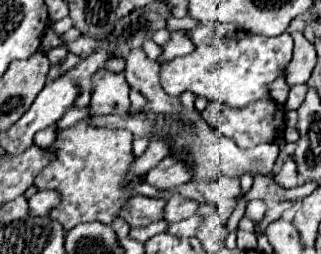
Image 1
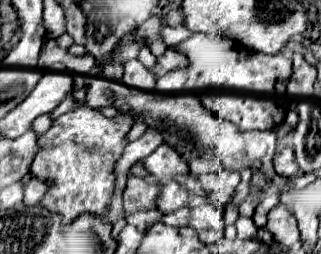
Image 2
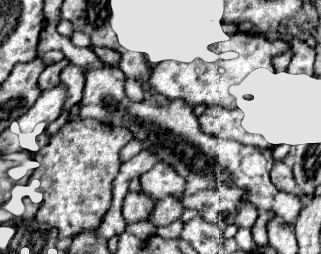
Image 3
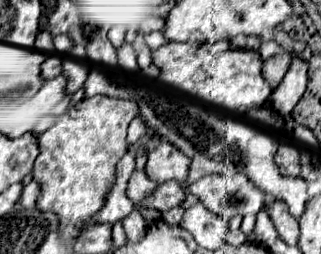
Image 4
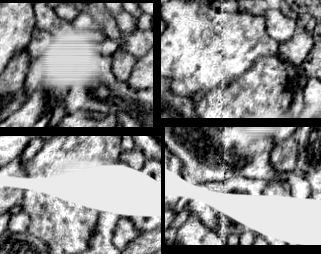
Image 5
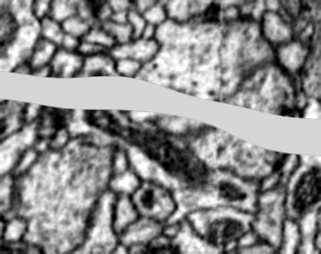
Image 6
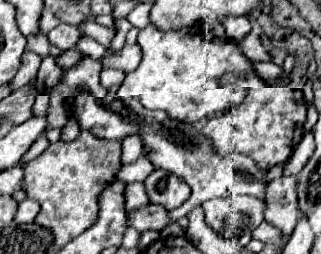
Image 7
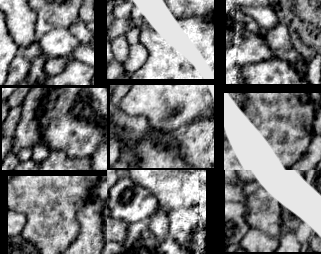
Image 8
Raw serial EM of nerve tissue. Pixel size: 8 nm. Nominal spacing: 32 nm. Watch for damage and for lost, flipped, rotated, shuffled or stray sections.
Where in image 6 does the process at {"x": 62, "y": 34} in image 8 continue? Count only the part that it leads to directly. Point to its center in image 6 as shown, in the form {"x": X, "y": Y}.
{"x": 76, "y": 27}

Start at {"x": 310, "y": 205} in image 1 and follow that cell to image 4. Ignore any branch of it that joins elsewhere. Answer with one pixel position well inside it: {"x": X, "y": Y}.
{"x": 313, "y": 235}

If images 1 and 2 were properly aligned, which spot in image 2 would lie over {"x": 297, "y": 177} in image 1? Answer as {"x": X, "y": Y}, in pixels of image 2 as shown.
{"x": 297, "y": 163}

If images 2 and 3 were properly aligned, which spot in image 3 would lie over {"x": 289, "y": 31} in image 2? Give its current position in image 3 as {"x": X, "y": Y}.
{"x": 289, "y": 11}

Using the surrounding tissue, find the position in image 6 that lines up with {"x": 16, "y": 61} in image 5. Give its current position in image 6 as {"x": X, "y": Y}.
{"x": 23, "y": 64}

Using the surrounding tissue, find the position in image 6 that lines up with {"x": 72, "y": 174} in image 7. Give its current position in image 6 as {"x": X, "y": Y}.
{"x": 57, "y": 189}

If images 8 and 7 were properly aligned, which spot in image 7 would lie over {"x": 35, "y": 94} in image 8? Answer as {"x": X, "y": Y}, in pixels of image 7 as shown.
{"x": 32, "y": 82}

